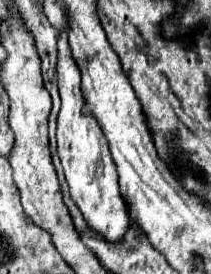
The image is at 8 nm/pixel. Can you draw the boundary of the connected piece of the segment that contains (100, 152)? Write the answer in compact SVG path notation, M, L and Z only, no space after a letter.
M59 35L59 63L57 63L57 77L59 77L59 95L61 95L61 111L57 119L57 143L59 143L59 159L65 171L65 179L69 183L71 199L83 213L87 225L101 235L107 243L121 243L125 231L129 229L129 217L125 209L125 201L119 193L117 171L111 159L109 147L97 121L91 115L83 115L83 95L81 95L81 73L77 63L71 57L71 49L67 43L67 35Z

